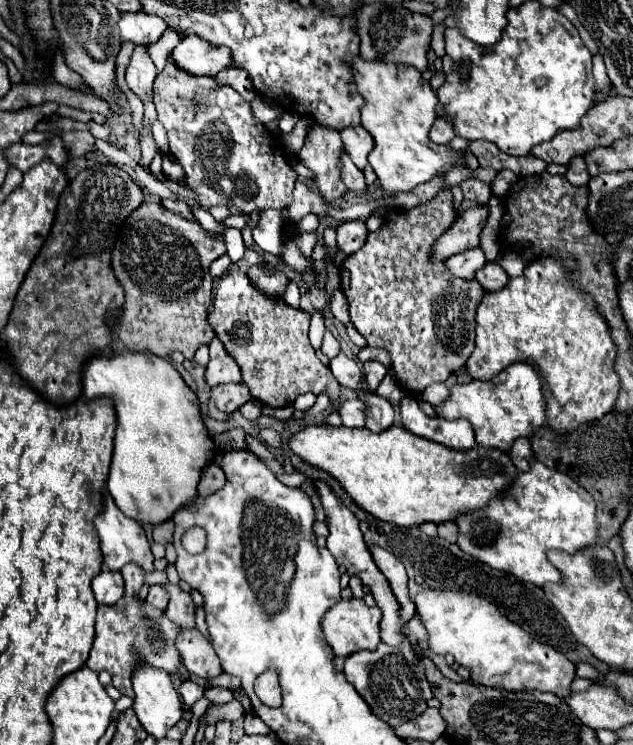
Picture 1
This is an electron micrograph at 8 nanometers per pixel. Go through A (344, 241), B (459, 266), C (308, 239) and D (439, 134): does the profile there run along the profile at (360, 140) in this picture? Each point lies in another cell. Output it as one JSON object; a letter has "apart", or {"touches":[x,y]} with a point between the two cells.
{"A":"apart","B":"apart","C":"apart","D":"apart"}

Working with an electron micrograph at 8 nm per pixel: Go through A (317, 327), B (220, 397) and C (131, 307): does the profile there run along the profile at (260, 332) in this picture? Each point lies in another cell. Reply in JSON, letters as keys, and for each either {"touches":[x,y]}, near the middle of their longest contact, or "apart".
{"A":{"touches":[308,334]},"B":{"touches":[248,389]},"C":{"touches":[207,315]}}

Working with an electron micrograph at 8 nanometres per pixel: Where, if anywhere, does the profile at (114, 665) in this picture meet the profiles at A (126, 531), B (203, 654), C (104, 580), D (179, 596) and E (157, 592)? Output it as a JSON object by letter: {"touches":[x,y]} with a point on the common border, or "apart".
{"A":{"touches":[137,566]},"B":{"touches":[178,648]},"C":{"touches":[123,593]},"D":{"touches":[171,619]},"E":{"touches":[149,605]}}

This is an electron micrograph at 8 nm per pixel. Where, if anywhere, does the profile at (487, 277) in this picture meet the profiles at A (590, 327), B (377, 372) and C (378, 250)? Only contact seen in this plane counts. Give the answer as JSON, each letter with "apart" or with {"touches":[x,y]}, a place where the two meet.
{"A":{"touches":[498,288]},"B":"apart","C":{"touches":[480,284]}}

